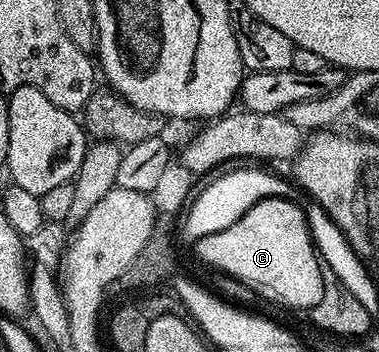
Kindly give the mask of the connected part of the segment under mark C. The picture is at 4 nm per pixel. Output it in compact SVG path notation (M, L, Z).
M288 198L263 199L229 228L195 240L196 255L204 263L269 291L289 309L310 309L322 301L322 260L313 246L305 212Z

